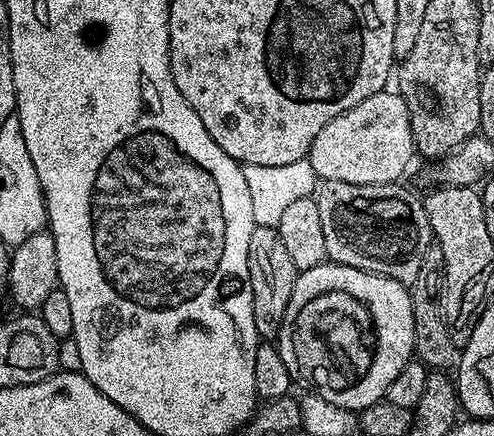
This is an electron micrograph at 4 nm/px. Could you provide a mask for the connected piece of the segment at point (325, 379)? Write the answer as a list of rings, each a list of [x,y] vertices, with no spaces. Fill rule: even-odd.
[[[325,261],[314,265],[314,269],[306,269],[296,276],[294,293],[290,293],[290,301],[286,305],[286,313],[282,317],[278,346],[282,361],[286,361],[286,369],[290,369],[293,380],[297,384],[305,383],[308,386],[305,388],[314,388],[315,394],[321,395],[326,401],[330,401],[342,409],[357,413],[364,411],[370,405],[381,402],[384,399],[386,389],[390,389],[390,385],[394,382],[394,377],[398,377],[398,373],[402,373],[402,369],[407,363],[413,362],[416,349],[414,345],[414,309],[409,288],[385,275],[375,275],[369,271],[347,267],[341,263]]]

